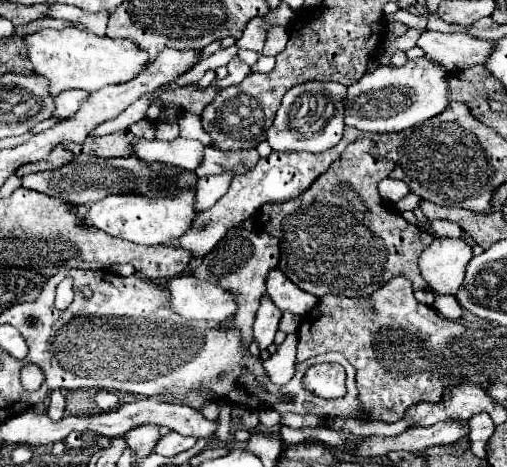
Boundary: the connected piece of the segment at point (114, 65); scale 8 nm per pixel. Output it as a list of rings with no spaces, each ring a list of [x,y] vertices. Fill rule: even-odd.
[[[45,29],[41,33],[25,37],[29,47],[29,59],[37,75],[49,79],[49,91],[59,95],[65,89],[83,89],[83,91],[97,91],[105,85],[127,83],[137,77],[145,65],[149,63],[147,51],[139,49],[129,39],[111,39],[107,35],[99,37],[89,31],[81,29]]]

